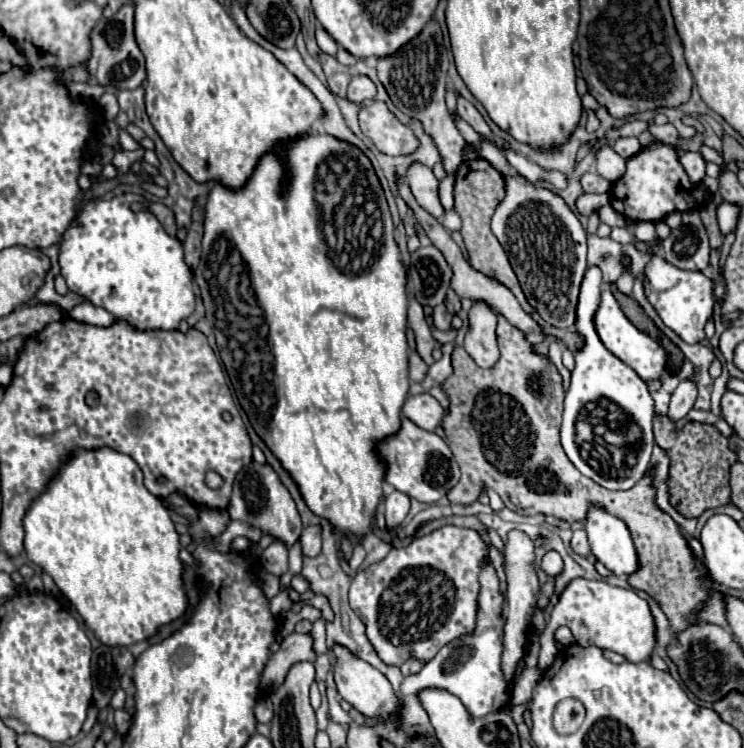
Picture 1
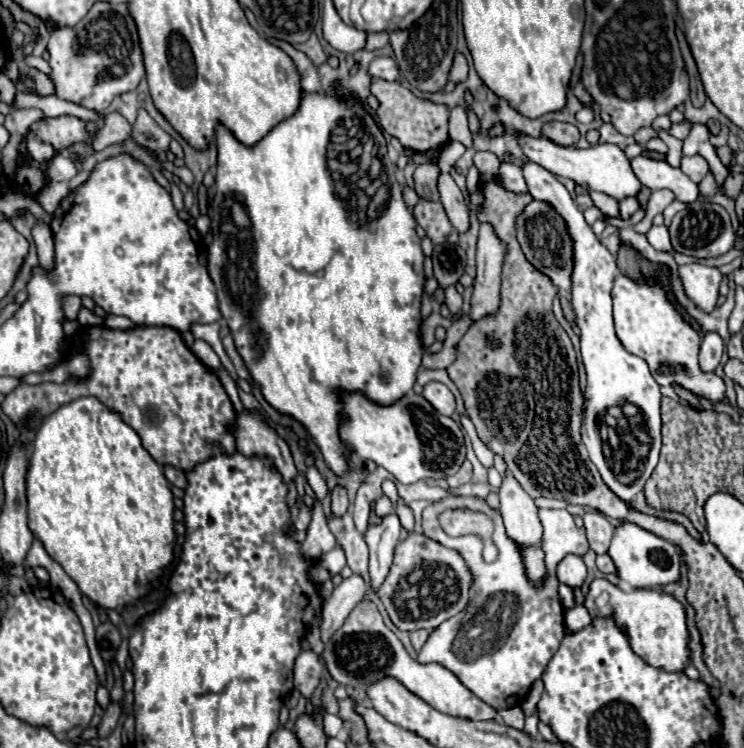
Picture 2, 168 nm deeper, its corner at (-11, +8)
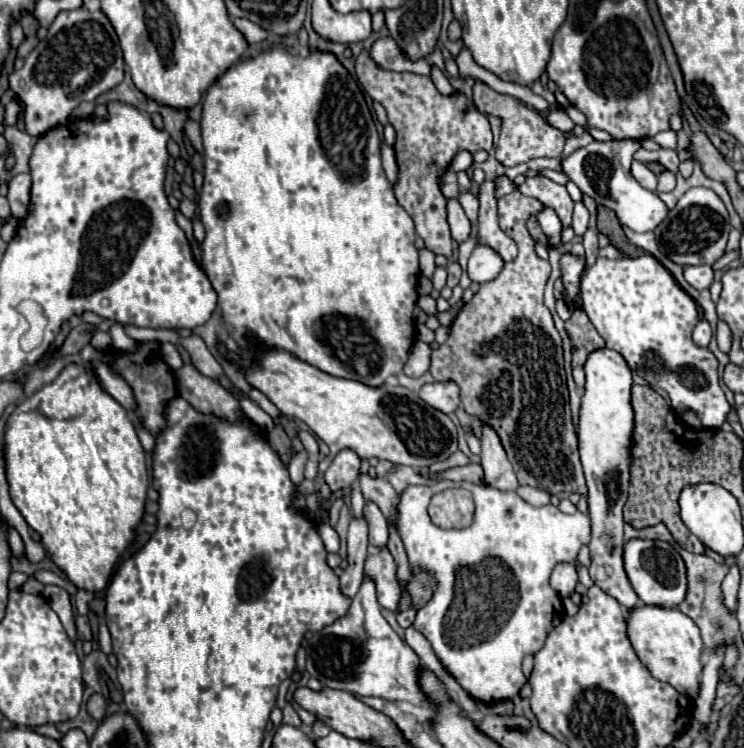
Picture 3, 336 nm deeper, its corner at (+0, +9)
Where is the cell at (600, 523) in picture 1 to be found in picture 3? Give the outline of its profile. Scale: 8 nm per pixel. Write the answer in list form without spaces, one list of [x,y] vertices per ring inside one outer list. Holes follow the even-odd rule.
[[[631,538],[625,542],[625,572],[627,578],[635,590],[635,594],[641,598],[643,604],[657,604],[657,606],[677,606],[687,592],[687,580],[685,580],[685,564],[677,550],[661,540],[641,540]]]

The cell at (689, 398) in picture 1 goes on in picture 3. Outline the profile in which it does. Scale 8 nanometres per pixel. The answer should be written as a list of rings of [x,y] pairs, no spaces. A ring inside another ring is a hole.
[[[699,320],[697,322],[697,326],[695,326],[695,330],[693,330],[693,342],[695,342],[695,346],[709,346],[709,342],[711,342],[711,338],[713,338],[713,332],[711,332],[711,326],[709,326],[709,322],[707,320]]]

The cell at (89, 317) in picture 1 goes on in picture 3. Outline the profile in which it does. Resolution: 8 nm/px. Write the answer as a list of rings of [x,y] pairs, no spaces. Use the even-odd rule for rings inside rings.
[[[113,324],[113,326],[109,328],[109,334],[111,334],[111,338],[113,338],[113,348],[117,348],[117,350],[125,350],[125,352],[135,350],[137,342],[131,340],[131,338],[125,334],[125,330],[123,330],[121,324]]]

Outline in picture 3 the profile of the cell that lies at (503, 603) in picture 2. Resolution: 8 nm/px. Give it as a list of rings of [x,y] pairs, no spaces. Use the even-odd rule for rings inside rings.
[[[439,480],[433,486],[409,486],[401,494],[397,526],[411,568],[433,572],[439,584],[431,602],[417,612],[413,628],[429,640],[441,664],[473,700],[495,704],[499,700],[511,700],[513,696],[517,696],[527,682],[521,672],[523,658],[541,650],[545,638],[549,636],[549,630],[553,630],[559,624],[559,618],[563,618],[565,614],[559,594],[549,586],[551,570],[559,562],[577,560],[579,548],[591,540],[589,516],[581,512],[563,514],[553,504],[535,508],[521,500],[515,492],[499,492],[489,486],[475,486],[471,482]],[[443,488],[465,488],[473,494],[475,520],[469,528],[443,530],[429,520],[427,504],[431,496]]]

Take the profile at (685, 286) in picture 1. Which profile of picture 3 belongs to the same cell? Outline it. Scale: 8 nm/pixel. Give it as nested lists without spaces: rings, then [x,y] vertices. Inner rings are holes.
[[[703,264],[703,266],[685,266],[683,274],[685,274],[685,280],[697,290],[709,288],[711,282],[713,282],[713,270],[707,264]]]

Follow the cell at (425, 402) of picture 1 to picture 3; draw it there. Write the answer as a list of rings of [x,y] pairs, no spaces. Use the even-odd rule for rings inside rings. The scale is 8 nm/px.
[[[435,382],[435,384],[425,384],[419,390],[419,398],[433,406],[435,410],[441,410],[445,414],[451,414],[459,406],[459,388],[453,382]]]

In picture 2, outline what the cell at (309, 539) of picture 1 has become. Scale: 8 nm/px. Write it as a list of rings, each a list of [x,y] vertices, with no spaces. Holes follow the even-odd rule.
[[[336,485],[332,489],[332,513],[340,517],[346,513],[346,509],[348,509],[348,493],[342,485]]]

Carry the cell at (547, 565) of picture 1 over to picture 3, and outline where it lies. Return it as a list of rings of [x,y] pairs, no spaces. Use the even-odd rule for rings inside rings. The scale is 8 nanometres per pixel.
[[[561,562],[553,568],[551,588],[559,592],[559,596],[571,596],[577,586],[577,570],[569,562]]]

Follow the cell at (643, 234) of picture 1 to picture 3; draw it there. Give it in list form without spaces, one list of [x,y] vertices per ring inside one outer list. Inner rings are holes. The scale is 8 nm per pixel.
[[[593,140],[585,148],[575,150],[573,154],[561,160],[561,168],[571,182],[579,186],[585,196],[591,196],[597,204],[613,210],[623,226],[635,232],[649,232],[665,218],[667,206],[651,190],[645,190],[631,176],[633,152],[639,148],[639,140],[615,140],[615,142],[597,142]]]

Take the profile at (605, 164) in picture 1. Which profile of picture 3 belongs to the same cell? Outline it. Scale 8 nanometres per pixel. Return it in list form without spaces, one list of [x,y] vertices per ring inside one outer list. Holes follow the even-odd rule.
[[[633,160],[633,164],[631,164],[631,172],[633,172],[635,180],[637,180],[643,188],[647,188],[647,190],[655,190],[655,186],[657,186],[657,176],[655,176],[643,162]]]

